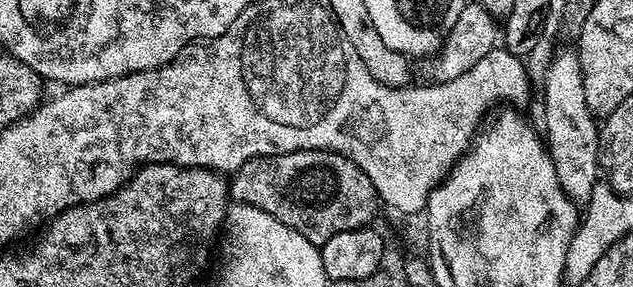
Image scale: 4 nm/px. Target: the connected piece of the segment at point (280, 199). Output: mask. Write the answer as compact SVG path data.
M302 149L292 153L274 153L272 157L254 157L247 161L230 178L229 193L236 202L252 205L261 211L269 211L285 227L293 227L309 243L322 247L333 235L341 235L341 231L366 229L381 210L381 202L369 175L357 167L345 155L330 153L324 149Z

